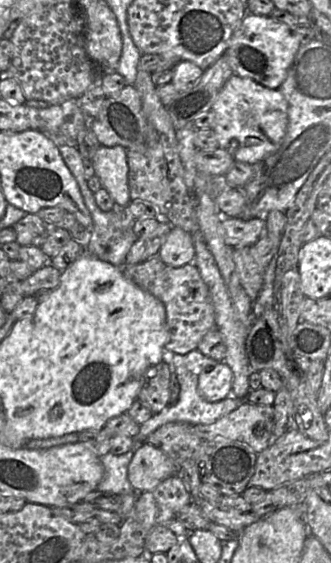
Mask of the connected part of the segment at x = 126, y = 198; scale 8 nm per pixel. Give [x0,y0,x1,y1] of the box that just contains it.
[90,145,131,206]

